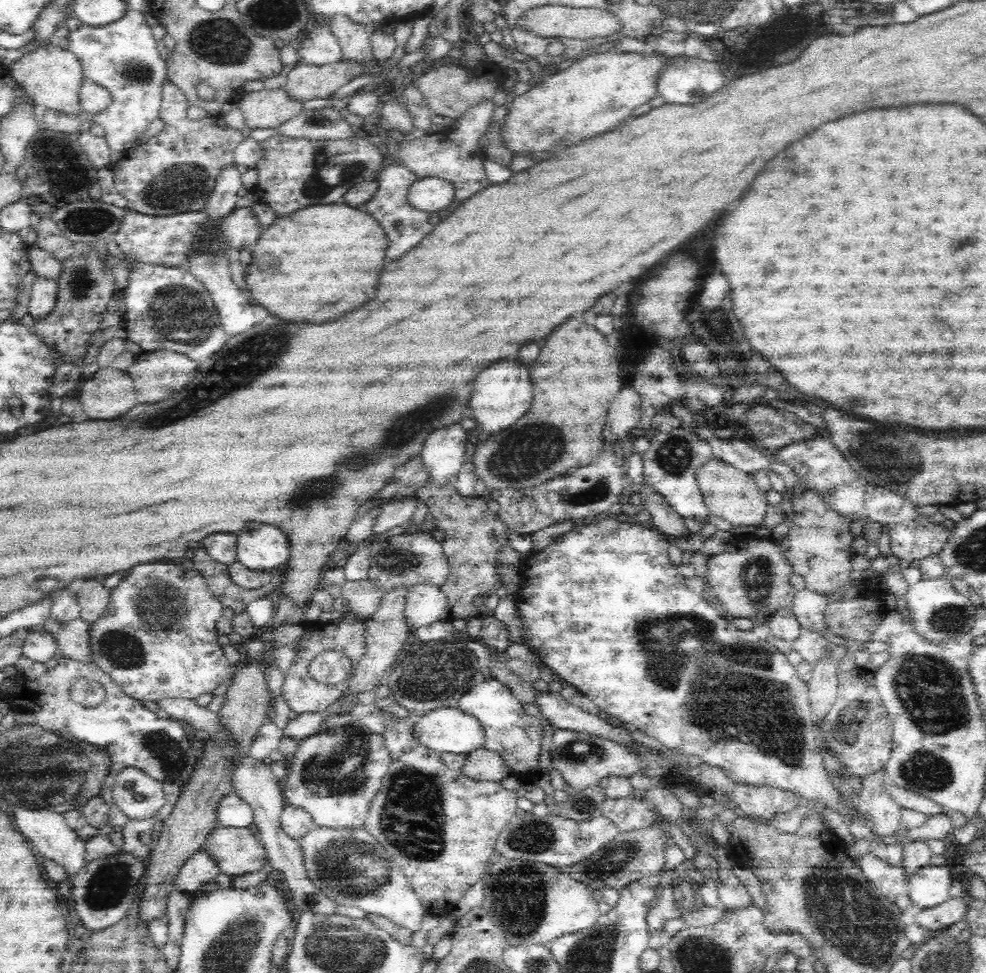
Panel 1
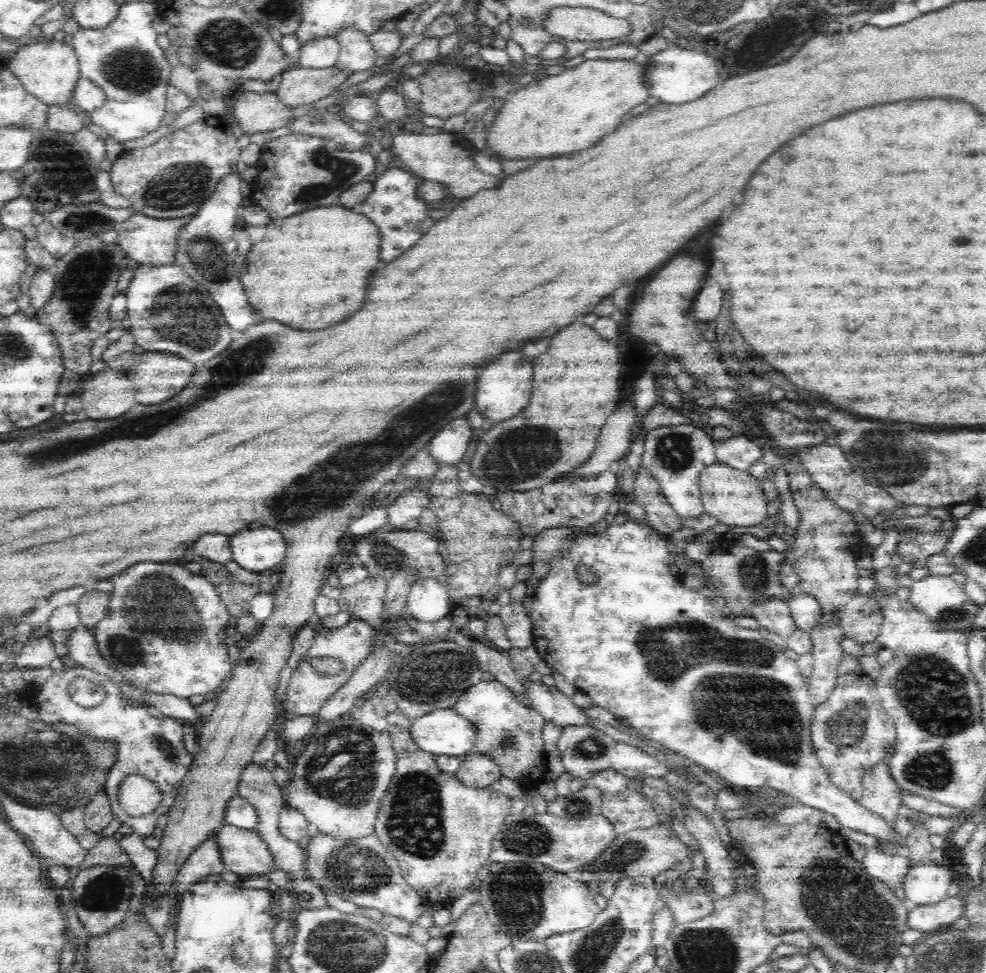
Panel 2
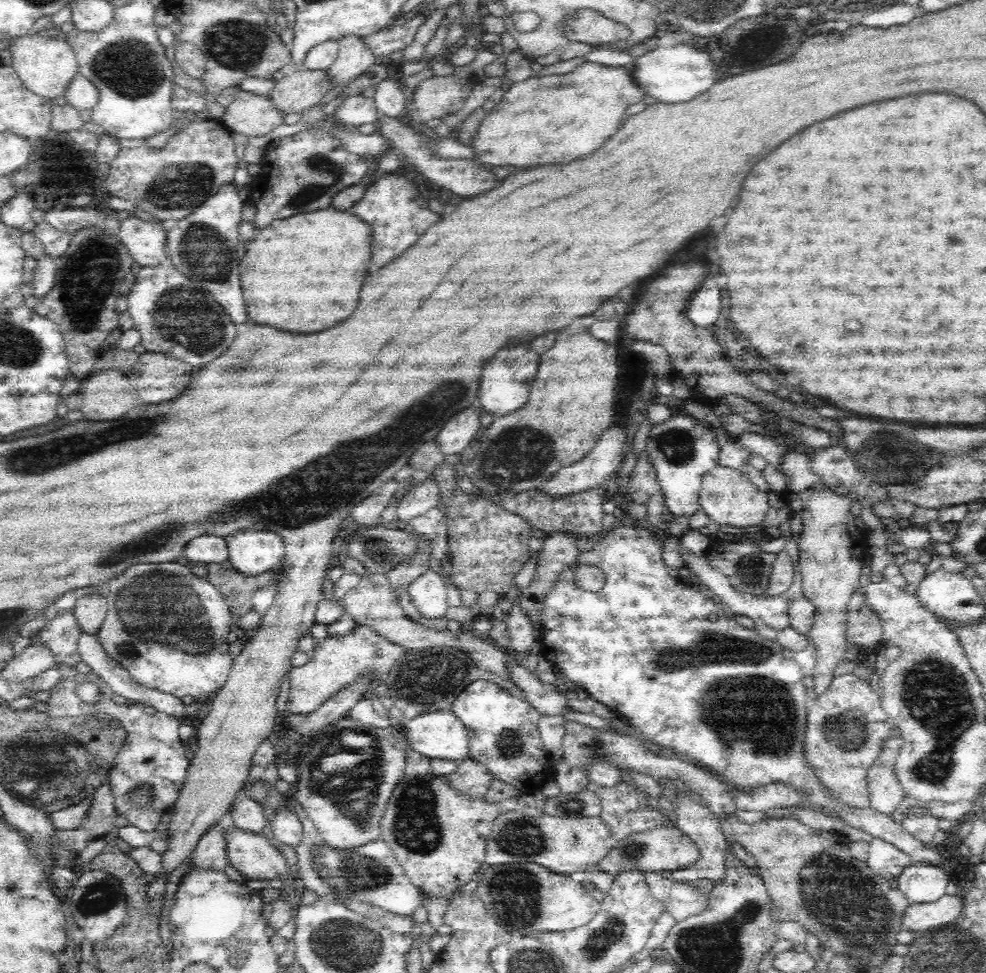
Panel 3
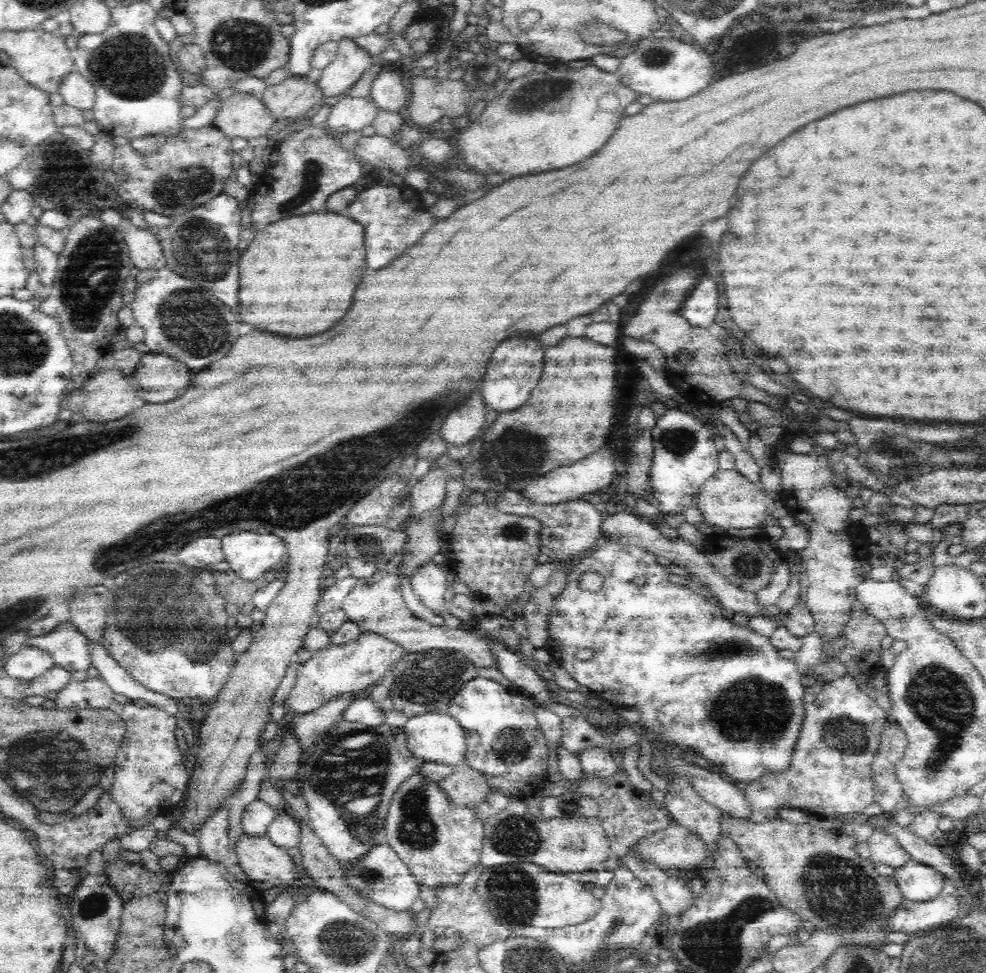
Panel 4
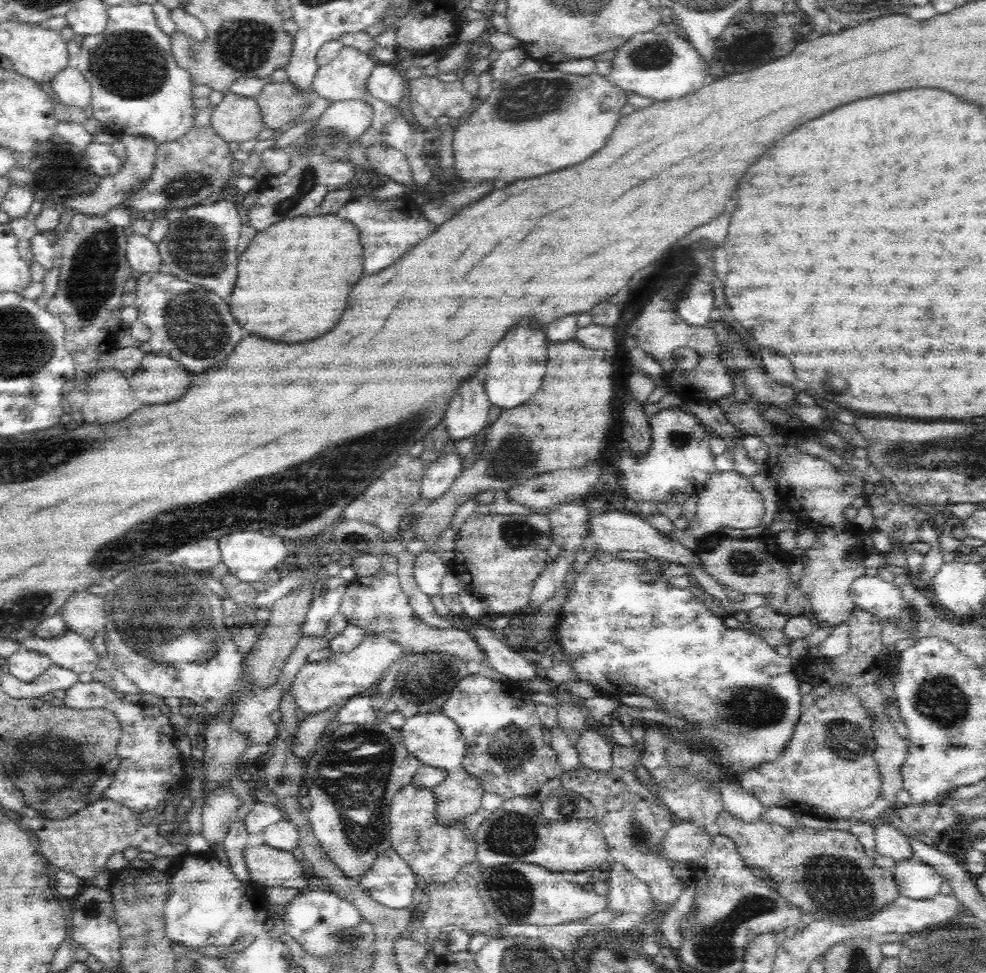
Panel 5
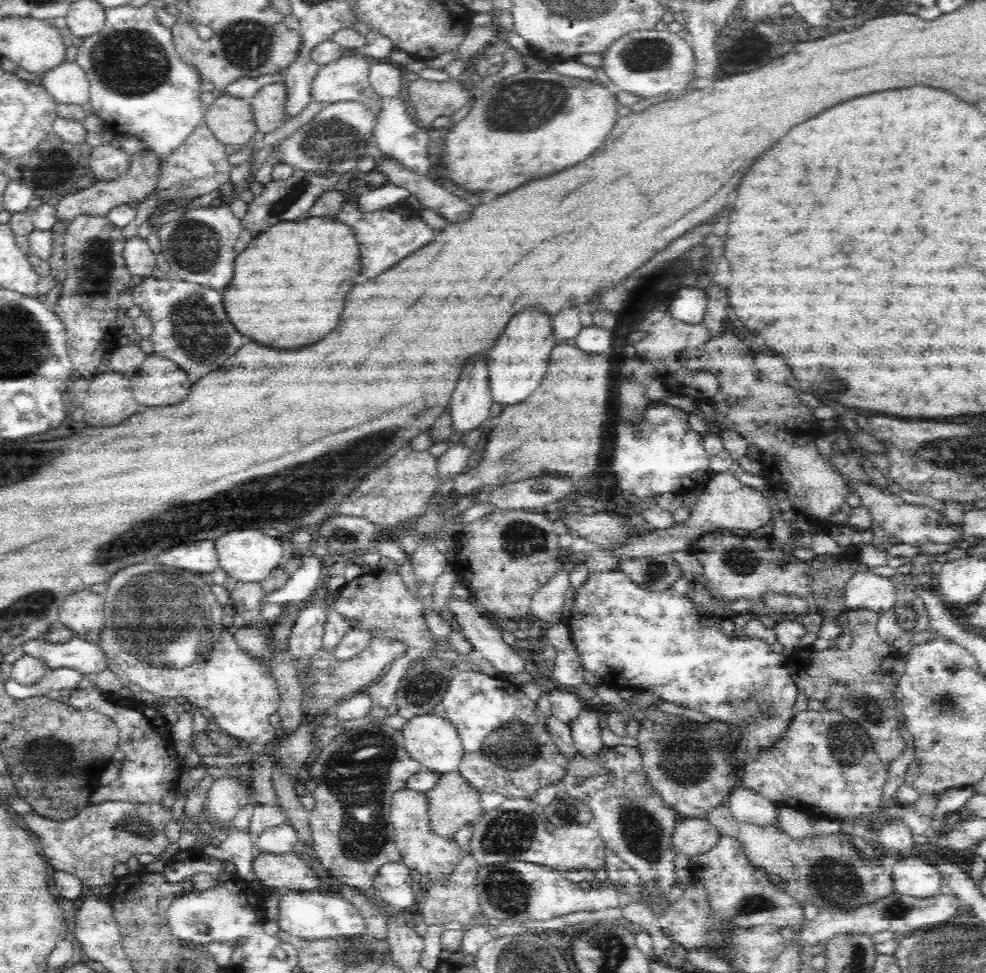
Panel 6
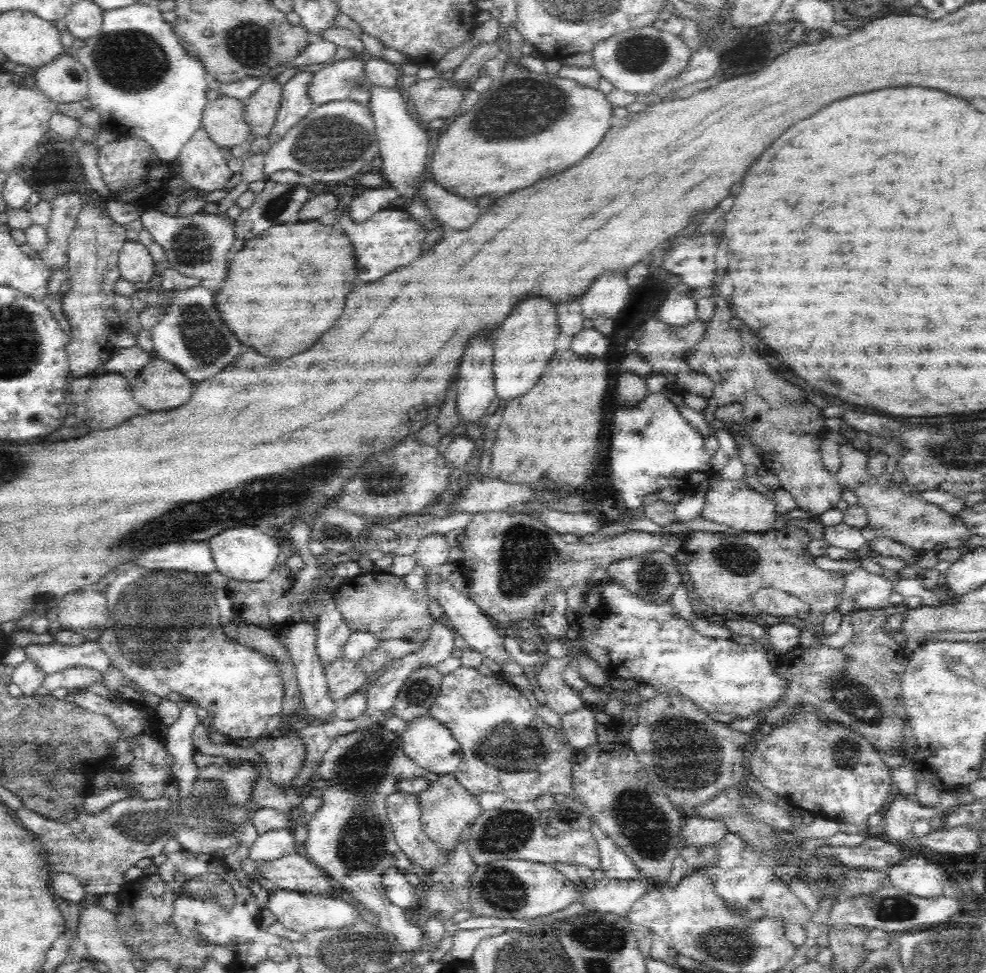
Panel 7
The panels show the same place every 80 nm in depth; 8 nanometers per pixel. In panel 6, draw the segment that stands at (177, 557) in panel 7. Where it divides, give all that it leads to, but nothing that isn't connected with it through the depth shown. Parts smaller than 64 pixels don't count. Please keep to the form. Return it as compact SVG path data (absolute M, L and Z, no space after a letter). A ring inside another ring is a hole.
M202 540L192 546L170 548L156 560L158 560L158 564L190 570L190 572L199 573L204 577L219 566L216 546L212 540Z

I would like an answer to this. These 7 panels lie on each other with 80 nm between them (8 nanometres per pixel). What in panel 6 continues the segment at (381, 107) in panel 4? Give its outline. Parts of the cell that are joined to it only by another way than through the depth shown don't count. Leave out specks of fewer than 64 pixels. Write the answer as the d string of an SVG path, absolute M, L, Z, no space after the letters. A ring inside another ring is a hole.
M373 62L369 70L369 83L374 92L382 99L400 95L402 67L396 64Z

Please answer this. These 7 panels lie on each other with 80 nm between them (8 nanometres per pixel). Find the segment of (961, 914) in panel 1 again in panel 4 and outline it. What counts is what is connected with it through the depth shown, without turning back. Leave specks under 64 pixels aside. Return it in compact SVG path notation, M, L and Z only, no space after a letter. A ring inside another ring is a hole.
M940 893L934 900L912 902L904 899L887 920L889 930L914 935L951 923L962 910L962 901L955 894Z

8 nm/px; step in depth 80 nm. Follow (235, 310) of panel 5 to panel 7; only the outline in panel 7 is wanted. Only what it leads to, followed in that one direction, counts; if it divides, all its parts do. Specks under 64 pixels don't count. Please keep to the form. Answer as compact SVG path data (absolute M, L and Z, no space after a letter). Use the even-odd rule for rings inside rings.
M317 220L295 224L278 224L263 236L245 242L230 264L228 280L218 284L218 310L236 338L264 356L288 358L310 348L342 314L348 292L354 288L356 278L356 249L348 234L335 225L325 226Z

